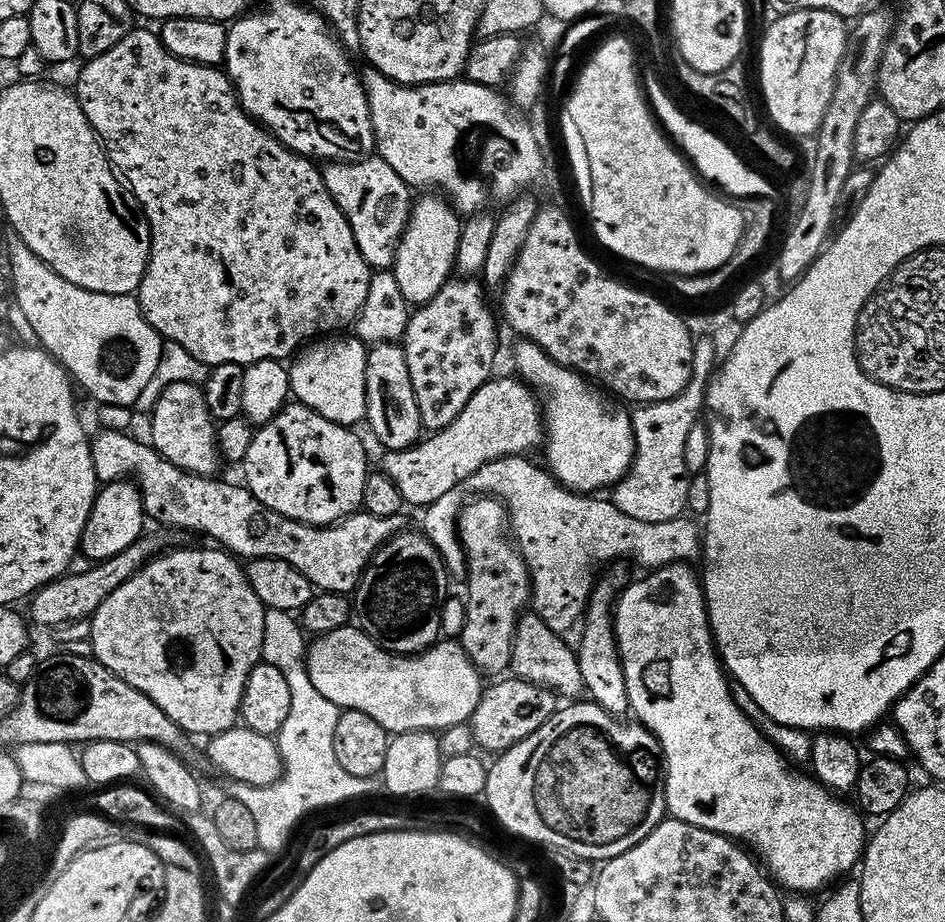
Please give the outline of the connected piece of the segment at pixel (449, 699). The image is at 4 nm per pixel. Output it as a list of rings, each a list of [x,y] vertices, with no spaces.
[[[345,626],[315,637],[307,645],[306,659],[310,682],[318,694],[330,698],[341,710],[357,708],[370,714],[389,734],[463,724],[471,721],[480,701],[482,673],[452,638],[441,639],[415,656],[397,656],[379,648],[359,627]]]

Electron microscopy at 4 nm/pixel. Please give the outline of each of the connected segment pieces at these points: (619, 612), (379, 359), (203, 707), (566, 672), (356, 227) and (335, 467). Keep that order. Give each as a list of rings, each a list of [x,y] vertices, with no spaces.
[[[684,562],[668,564],[665,568],[657,568],[651,574],[645,575],[648,577],[638,581],[637,584],[629,583],[616,601],[614,613],[616,644],[625,672],[626,694],[629,695],[631,715],[636,715],[633,717],[645,728],[650,729],[654,738],[658,738],[660,752],[664,756],[664,807],[667,815],[674,820],[702,826],[706,830],[717,832],[747,846],[759,857],[769,877],[781,889],[787,890],[789,893],[813,894],[812,892],[826,887],[828,883],[831,885],[833,882],[839,881],[841,877],[851,873],[857,867],[866,847],[866,831],[864,832],[863,824],[865,821],[862,819],[861,813],[851,803],[849,803],[850,805],[843,804],[844,800],[836,793],[829,792],[820,784],[820,781],[808,774],[803,776],[800,770],[789,766],[780,749],[764,737],[754,722],[735,705],[734,698],[731,696],[729,677],[722,667],[722,661],[712,638],[712,630],[708,626],[708,606],[704,602],[701,581],[698,579],[697,573],[695,576],[688,567],[689,565]]]
[[[396,342],[373,344],[366,358],[366,425],[376,435],[381,449],[409,448],[422,436],[418,414],[418,402],[414,398],[414,386],[410,386],[410,370],[406,366],[406,354]]]
[[[219,546],[176,548],[152,557],[118,590],[114,590],[90,617],[91,655],[122,682],[142,690],[166,718],[193,737],[211,738],[233,727],[240,714],[244,683],[255,664],[261,663],[264,604],[254,594],[237,557]]]
[[[532,610],[525,611],[516,622],[510,672],[515,679],[548,688],[560,698],[576,698],[585,691],[575,651],[566,646],[561,633],[550,630],[550,626]]]
[[[375,154],[351,162],[328,162],[323,165],[322,171],[326,190],[330,190],[330,198],[334,198],[346,222],[350,222],[354,242],[358,242],[358,250],[362,258],[366,258],[369,268],[391,269],[392,261],[396,259],[396,247],[408,225],[408,215],[412,213],[414,196],[408,184],[402,182],[393,168]]]
[[[299,402],[285,403],[280,412],[274,414],[265,424],[259,425],[253,431],[252,441],[246,449],[246,454],[242,461],[242,469],[244,468],[243,483],[252,491],[254,498],[258,498],[258,502],[262,502],[262,506],[266,506],[270,510],[274,510],[278,514],[282,514],[291,520],[297,520],[303,524],[335,524],[344,516],[348,516],[351,512],[357,511],[362,505],[362,486],[366,486],[366,478],[370,471],[368,465],[368,456],[364,453],[364,444],[355,436],[351,427],[335,424],[326,418],[322,418],[322,414],[318,414],[314,410],[310,410],[305,404]]]

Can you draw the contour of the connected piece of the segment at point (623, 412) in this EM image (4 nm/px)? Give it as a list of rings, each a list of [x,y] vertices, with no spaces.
[[[521,339],[519,343],[516,353],[512,356],[513,362],[516,363],[514,372],[536,392],[542,405],[542,449],[544,448],[544,456],[548,459],[546,467],[549,473],[565,488],[581,494],[596,494],[599,493],[599,488],[611,489],[627,474],[628,467],[632,464],[632,456],[636,453],[629,409],[617,403],[607,391],[601,390],[591,379],[585,378],[572,368],[554,362],[554,358],[550,358],[550,354],[546,354],[533,340]]]

